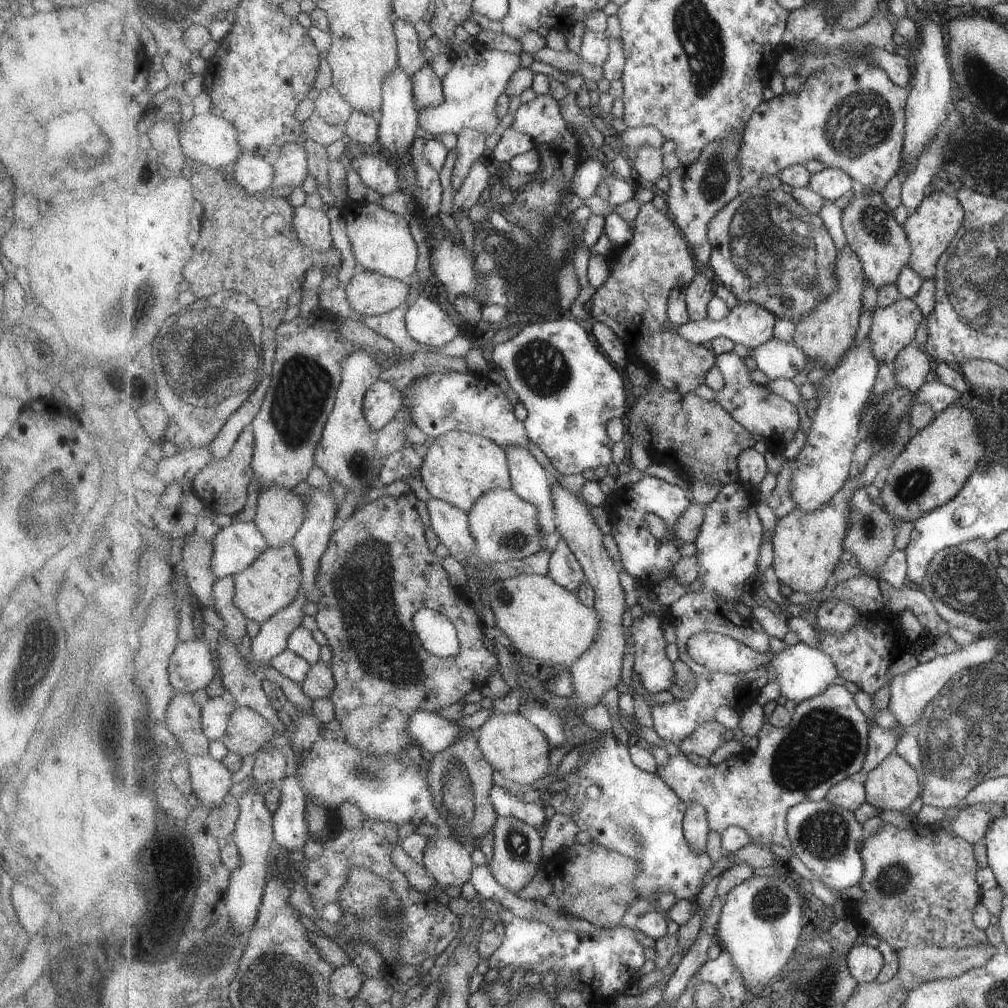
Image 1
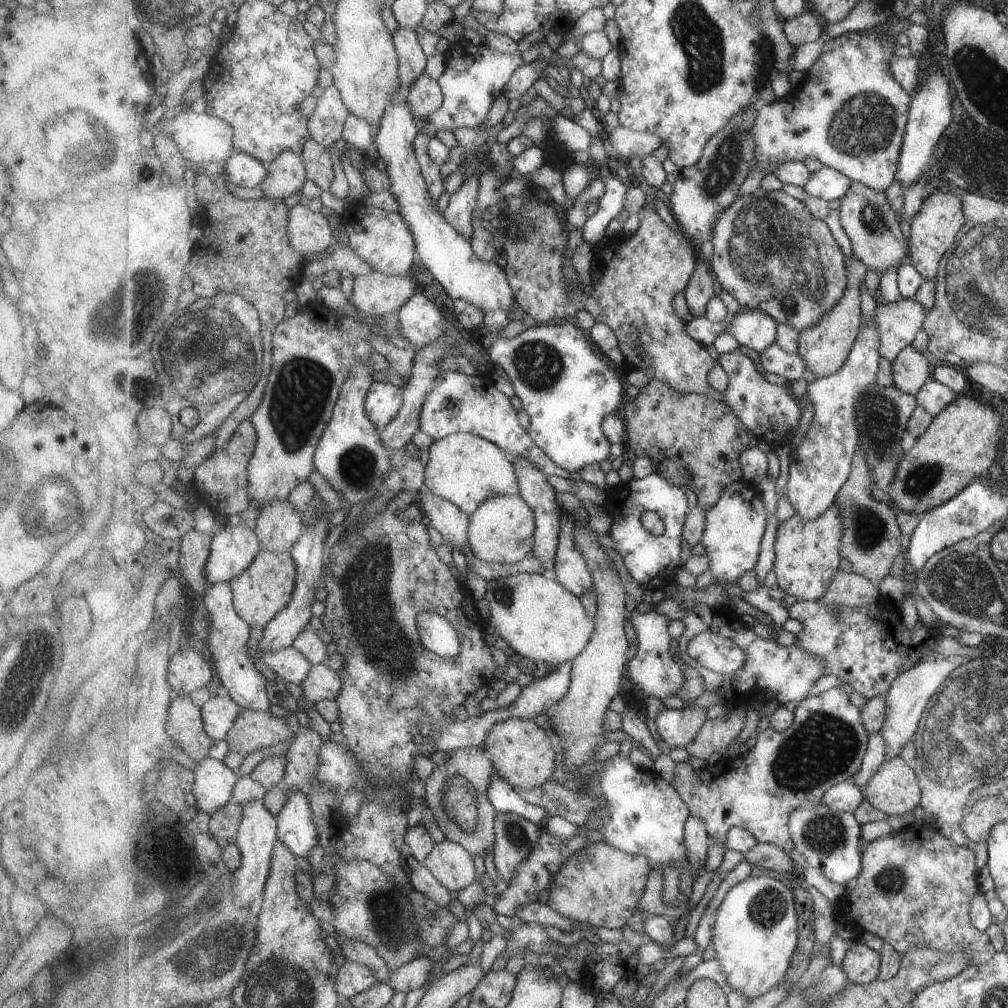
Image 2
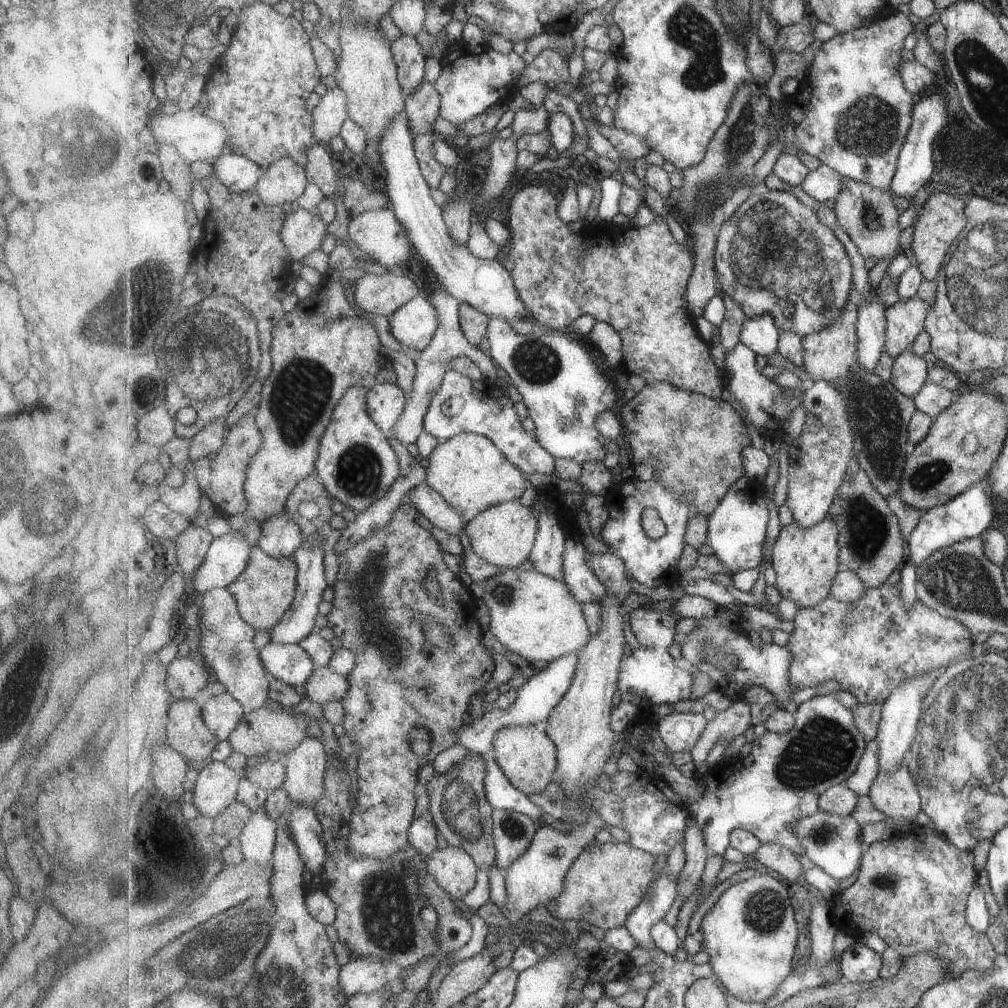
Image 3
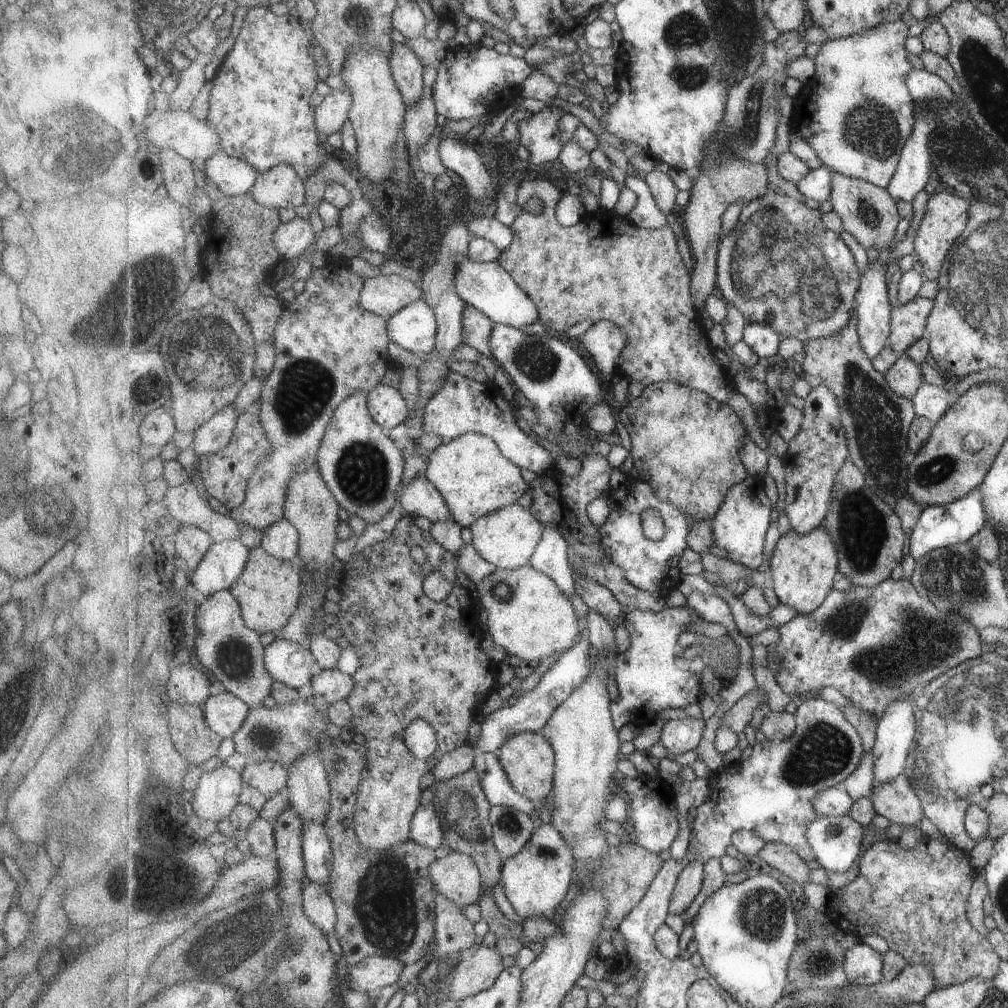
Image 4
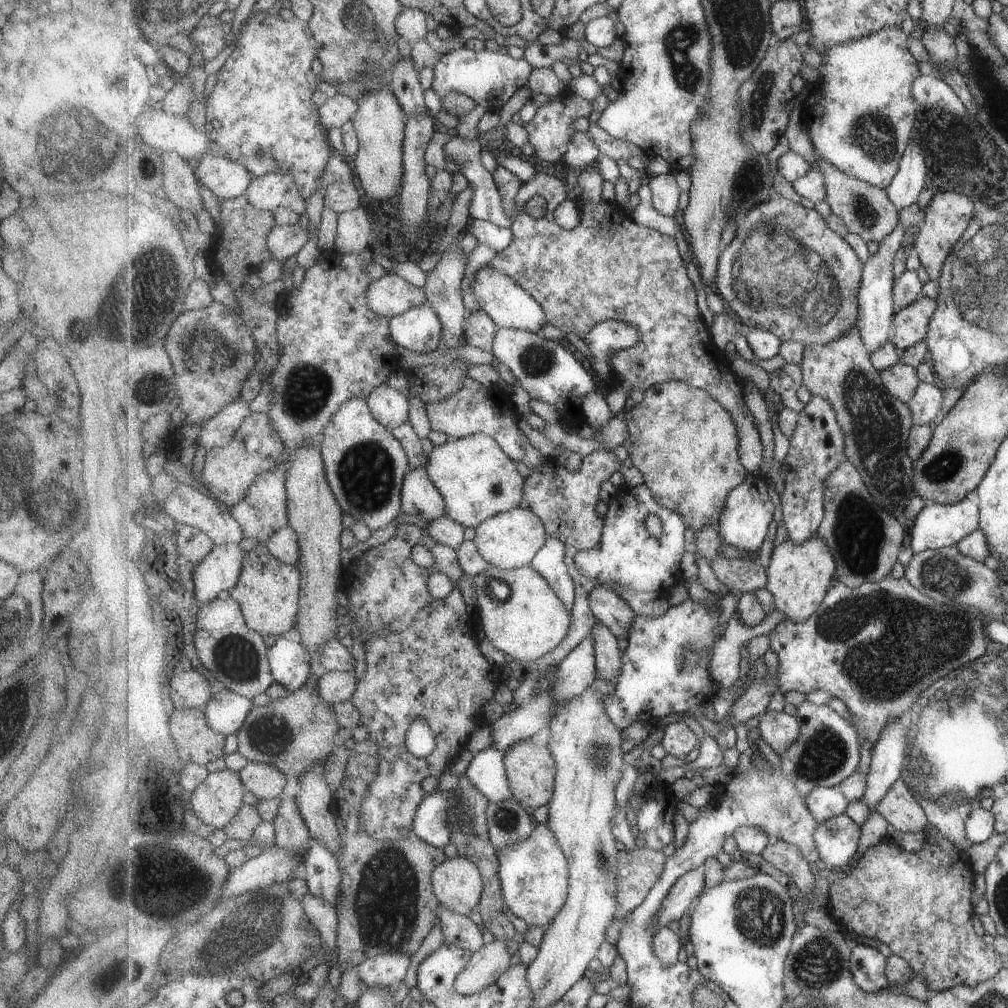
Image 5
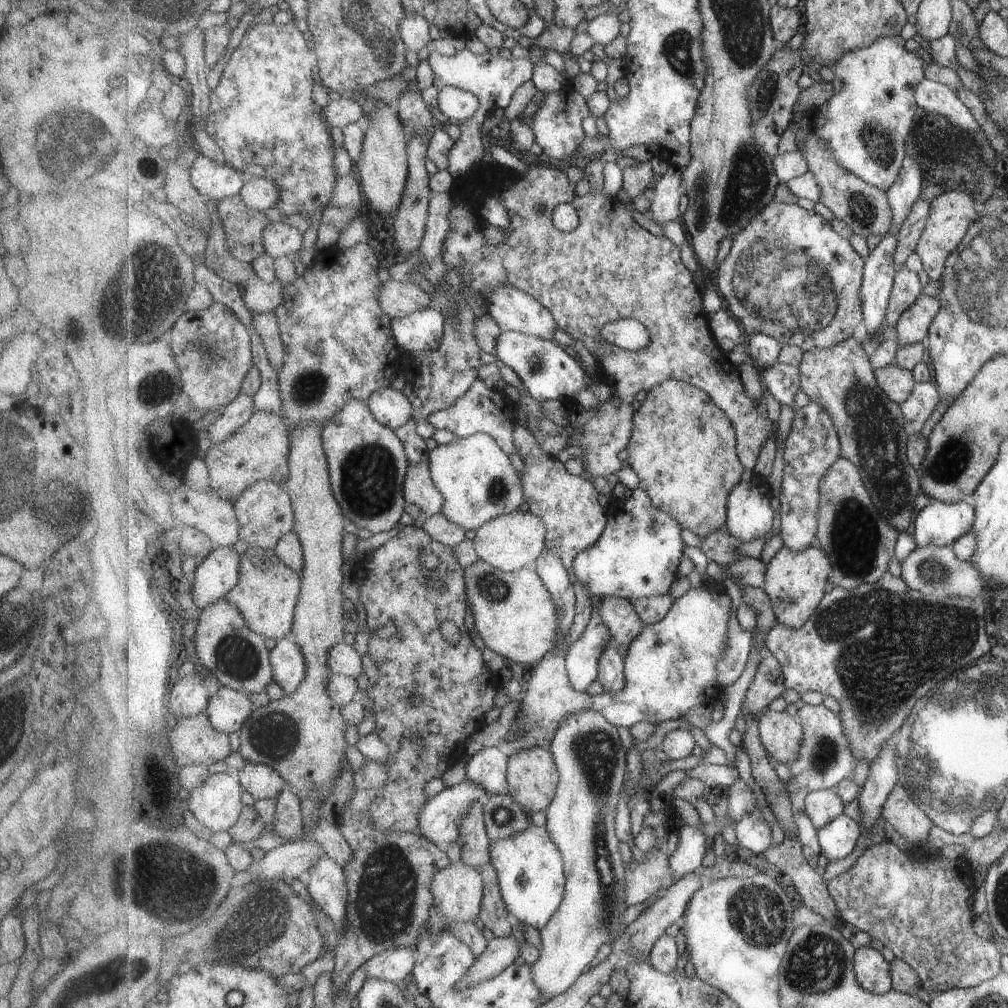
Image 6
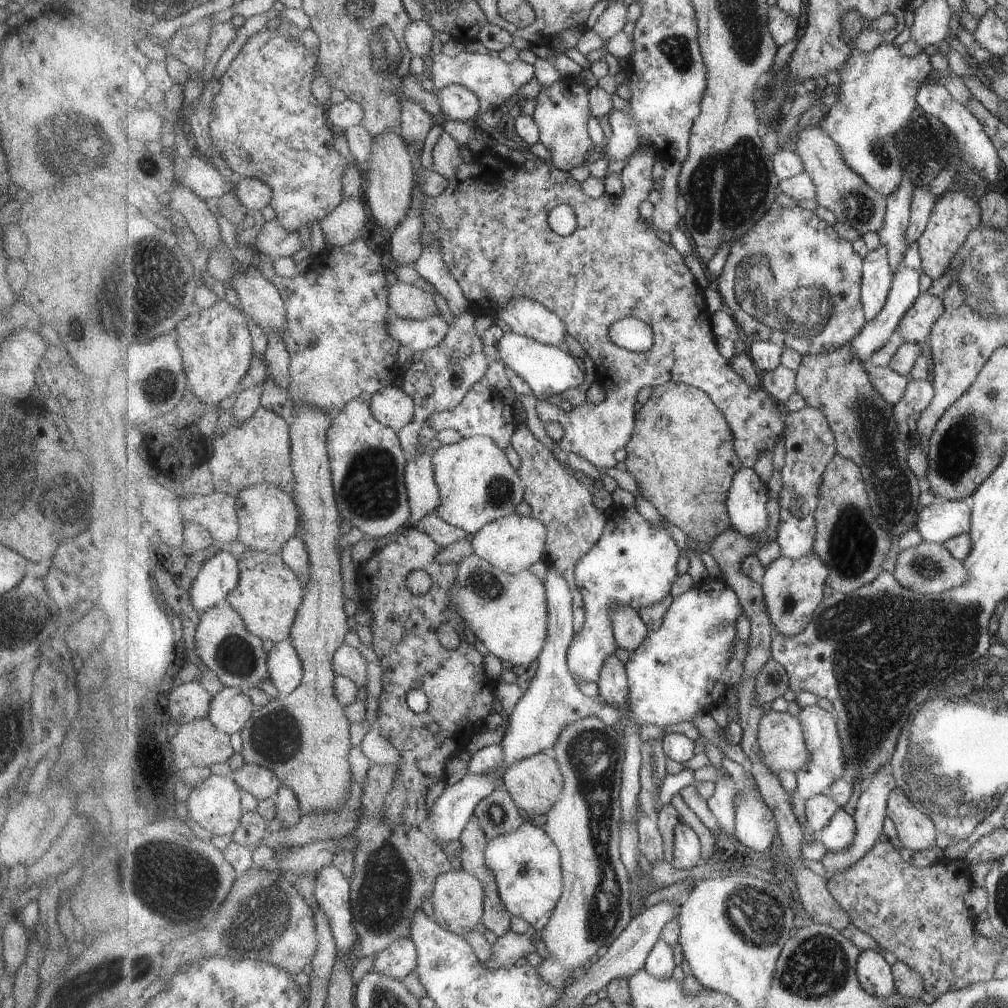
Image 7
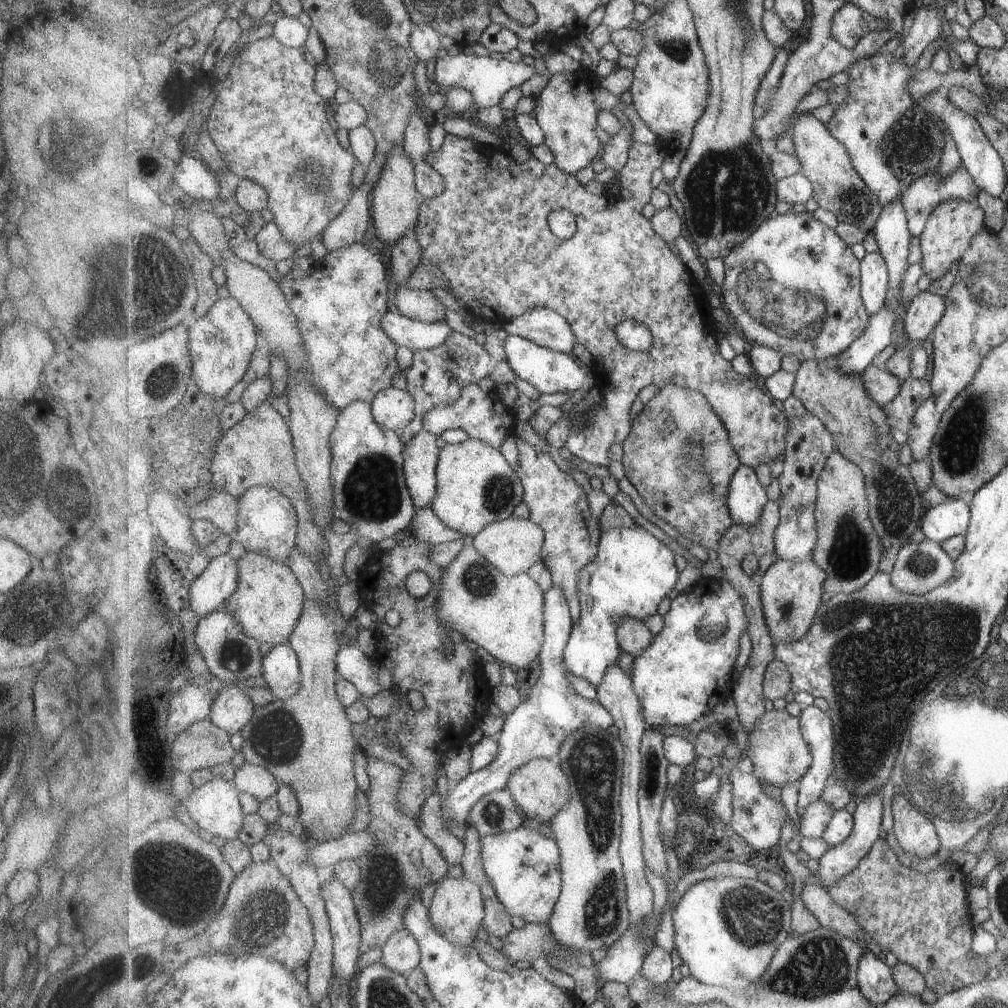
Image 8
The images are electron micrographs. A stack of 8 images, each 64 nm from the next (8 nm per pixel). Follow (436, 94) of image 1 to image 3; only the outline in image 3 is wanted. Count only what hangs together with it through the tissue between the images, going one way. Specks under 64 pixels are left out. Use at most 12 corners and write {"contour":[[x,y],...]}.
{"contour":[[423,84],[406,98],[411,130],[436,133],[441,92]]}

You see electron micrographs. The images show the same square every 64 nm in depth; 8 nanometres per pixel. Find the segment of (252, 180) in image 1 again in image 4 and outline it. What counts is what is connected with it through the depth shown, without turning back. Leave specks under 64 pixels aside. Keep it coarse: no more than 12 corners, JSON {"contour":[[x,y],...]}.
{"contour":[[221,152],[204,163],[201,179],[226,196],[251,193],[261,172]]}

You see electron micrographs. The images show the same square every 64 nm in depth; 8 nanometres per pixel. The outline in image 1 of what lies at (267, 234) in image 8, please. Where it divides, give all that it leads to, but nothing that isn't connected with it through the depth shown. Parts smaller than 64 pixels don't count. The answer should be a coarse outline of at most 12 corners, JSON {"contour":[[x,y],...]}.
{"contour":[[298,207],[293,226],[305,246],[333,247],[322,208]]}

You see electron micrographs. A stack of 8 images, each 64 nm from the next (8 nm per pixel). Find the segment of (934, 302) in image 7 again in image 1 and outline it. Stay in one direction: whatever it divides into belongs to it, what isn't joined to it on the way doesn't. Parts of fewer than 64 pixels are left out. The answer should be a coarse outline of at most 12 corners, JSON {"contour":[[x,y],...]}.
{"contour":[[901,296],[876,306],[868,337],[892,366],[916,341],[923,312]]}

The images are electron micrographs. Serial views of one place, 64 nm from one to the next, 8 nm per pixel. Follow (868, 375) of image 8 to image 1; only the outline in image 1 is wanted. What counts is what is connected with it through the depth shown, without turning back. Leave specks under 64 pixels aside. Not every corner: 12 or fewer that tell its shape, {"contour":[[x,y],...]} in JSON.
{"contour":[[916,341],[892,366],[900,387],[917,393],[933,370]]}

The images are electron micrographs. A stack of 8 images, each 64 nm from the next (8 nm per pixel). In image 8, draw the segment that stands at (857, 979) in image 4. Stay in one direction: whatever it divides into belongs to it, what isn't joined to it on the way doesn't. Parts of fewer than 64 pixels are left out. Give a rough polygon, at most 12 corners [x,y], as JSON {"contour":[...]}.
{"contour":[[871,951],[856,973],[861,992],[879,1007],[899,992],[893,969]]}

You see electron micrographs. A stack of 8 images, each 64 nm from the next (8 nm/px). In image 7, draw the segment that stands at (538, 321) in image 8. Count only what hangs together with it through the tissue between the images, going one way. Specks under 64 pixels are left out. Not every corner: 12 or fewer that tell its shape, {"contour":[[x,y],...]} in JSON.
{"contour":[[517,296],[493,318],[505,333],[565,347],[565,322]]}

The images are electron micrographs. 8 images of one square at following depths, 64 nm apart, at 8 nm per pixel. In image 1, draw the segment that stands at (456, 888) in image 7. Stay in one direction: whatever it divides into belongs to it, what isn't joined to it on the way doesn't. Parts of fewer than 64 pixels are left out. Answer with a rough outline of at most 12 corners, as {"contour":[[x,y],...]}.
{"contour":[[451,832],[427,838],[424,866],[443,888],[469,886],[471,850]]}

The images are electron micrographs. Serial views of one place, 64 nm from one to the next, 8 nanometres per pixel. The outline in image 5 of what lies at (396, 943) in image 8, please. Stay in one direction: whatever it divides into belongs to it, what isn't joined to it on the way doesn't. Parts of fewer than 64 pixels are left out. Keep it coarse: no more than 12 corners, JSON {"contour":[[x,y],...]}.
{"contour":[[403,952],[369,958],[358,967],[360,995],[393,988],[407,978],[411,956]]}

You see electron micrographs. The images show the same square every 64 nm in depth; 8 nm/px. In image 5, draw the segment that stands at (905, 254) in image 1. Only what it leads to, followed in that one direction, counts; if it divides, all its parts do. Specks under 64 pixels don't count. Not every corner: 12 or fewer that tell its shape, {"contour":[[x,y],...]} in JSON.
{"contour":[[819,153],[824,202],[849,233],[880,245],[900,225],[886,189]]}

